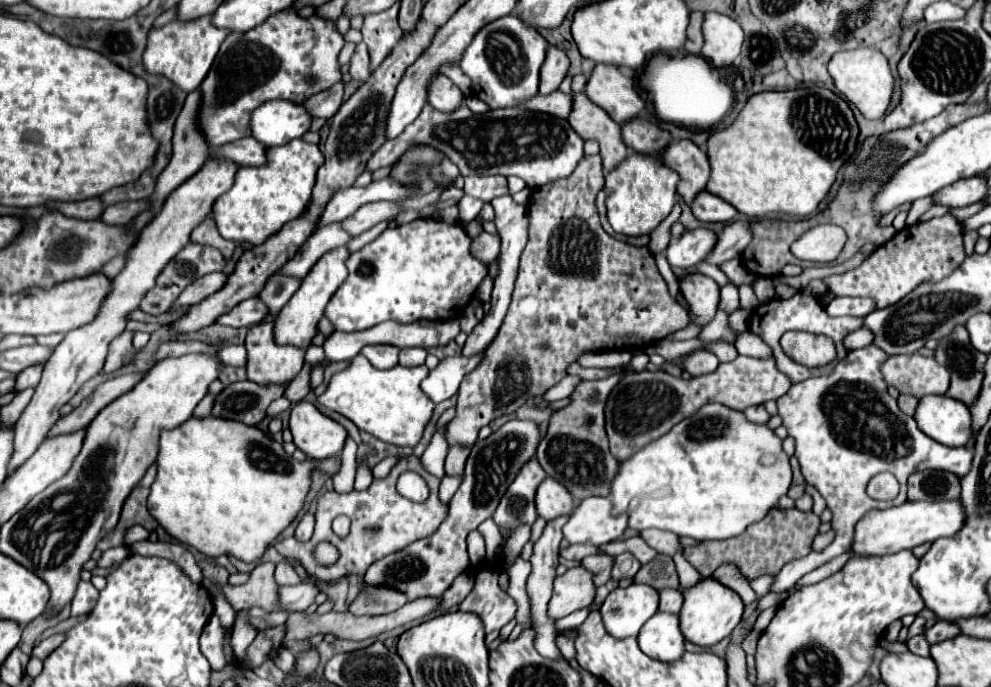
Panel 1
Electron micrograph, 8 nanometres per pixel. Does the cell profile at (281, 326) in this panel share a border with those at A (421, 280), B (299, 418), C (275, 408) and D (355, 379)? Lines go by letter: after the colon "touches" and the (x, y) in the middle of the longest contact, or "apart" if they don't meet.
A: touches (340, 285)
B: apart
C: apart
D: apart

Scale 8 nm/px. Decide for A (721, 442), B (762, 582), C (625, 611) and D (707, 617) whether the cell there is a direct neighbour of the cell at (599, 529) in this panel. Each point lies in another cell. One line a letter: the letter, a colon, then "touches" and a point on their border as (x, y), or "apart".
A: touches (619, 514)
B: apart
C: apart
D: apart

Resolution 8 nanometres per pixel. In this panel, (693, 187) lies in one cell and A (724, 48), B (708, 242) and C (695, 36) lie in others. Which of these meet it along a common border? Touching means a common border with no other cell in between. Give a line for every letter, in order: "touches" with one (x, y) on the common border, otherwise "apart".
A: apart
B: apart
C: apart

